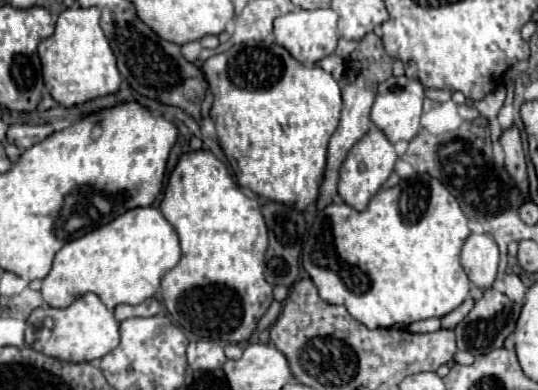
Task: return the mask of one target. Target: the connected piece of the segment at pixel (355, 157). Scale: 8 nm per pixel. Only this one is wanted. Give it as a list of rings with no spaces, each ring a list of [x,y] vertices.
[[[371,127],[369,133],[359,143],[353,145],[347,159],[341,165],[341,171],[339,171],[339,195],[341,195],[343,203],[351,205],[353,209],[363,211],[367,207],[367,201],[371,201],[371,197],[383,187],[383,183],[393,173],[395,161],[397,161],[397,155],[395,155],[393,145],[387,141],[387,137],[377,127]]]

